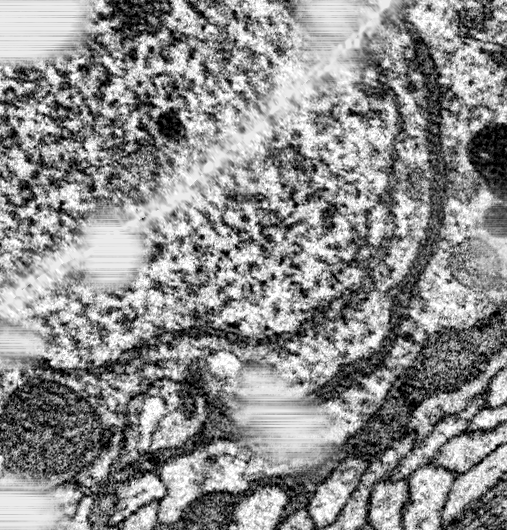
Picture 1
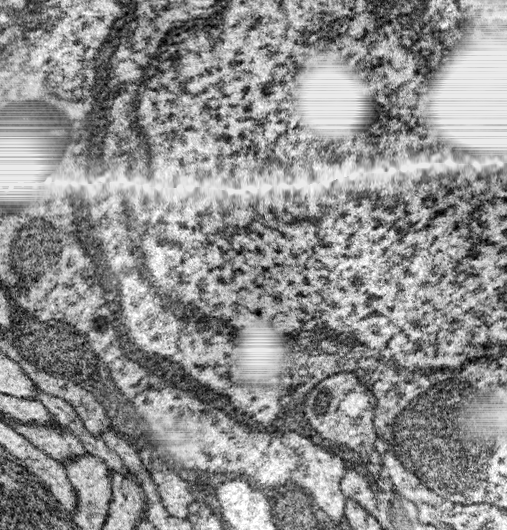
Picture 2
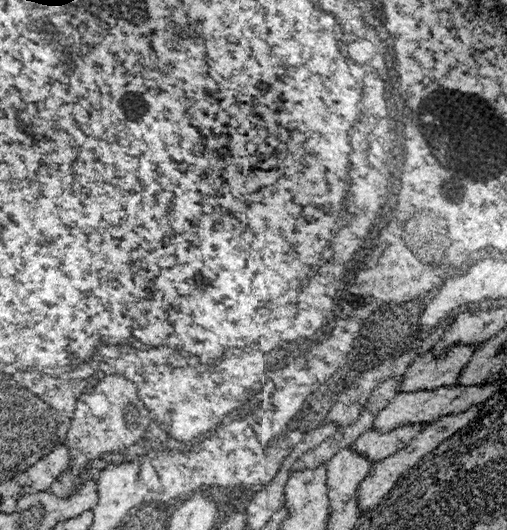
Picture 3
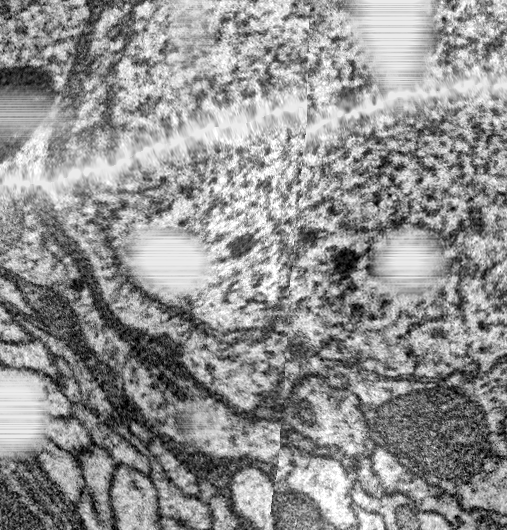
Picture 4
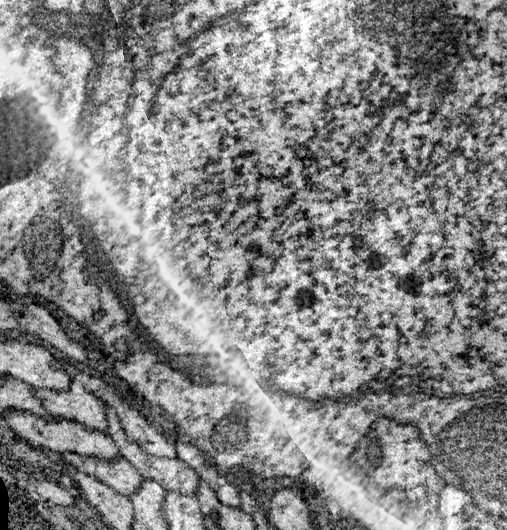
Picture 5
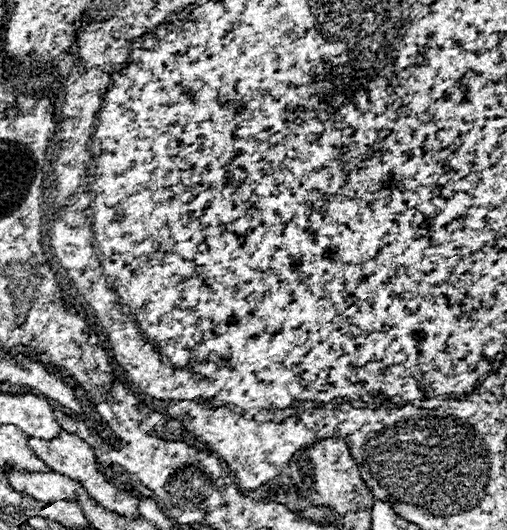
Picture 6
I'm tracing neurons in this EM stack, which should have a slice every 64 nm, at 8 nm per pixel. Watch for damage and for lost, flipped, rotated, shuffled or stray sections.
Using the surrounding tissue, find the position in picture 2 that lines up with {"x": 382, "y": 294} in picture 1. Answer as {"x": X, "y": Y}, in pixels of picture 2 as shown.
{"x": 136, "y": 278}

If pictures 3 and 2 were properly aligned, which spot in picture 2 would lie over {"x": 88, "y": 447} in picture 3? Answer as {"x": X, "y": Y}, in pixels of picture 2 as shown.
{"x": 356, "y": 446}

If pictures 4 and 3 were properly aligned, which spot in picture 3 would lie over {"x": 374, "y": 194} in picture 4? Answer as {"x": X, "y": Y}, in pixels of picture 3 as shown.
{"x": 81, "y": 204}

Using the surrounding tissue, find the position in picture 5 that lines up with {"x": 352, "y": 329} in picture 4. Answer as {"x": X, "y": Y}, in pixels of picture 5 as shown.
{"x": 425, "y": 345}

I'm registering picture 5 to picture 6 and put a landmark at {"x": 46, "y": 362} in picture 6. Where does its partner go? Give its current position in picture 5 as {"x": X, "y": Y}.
{"x": 63, "y": 320}

